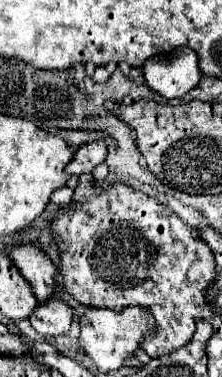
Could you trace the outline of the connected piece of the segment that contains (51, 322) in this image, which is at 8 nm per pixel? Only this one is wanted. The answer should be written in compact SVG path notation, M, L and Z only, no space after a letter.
M49 298L45 302L39 302L37 312L33 312L33 316L29 316L31 326L43 334L43 336L61 336L61 332L67 332L67 324L73 318L73 310L57 300L57 298Z

